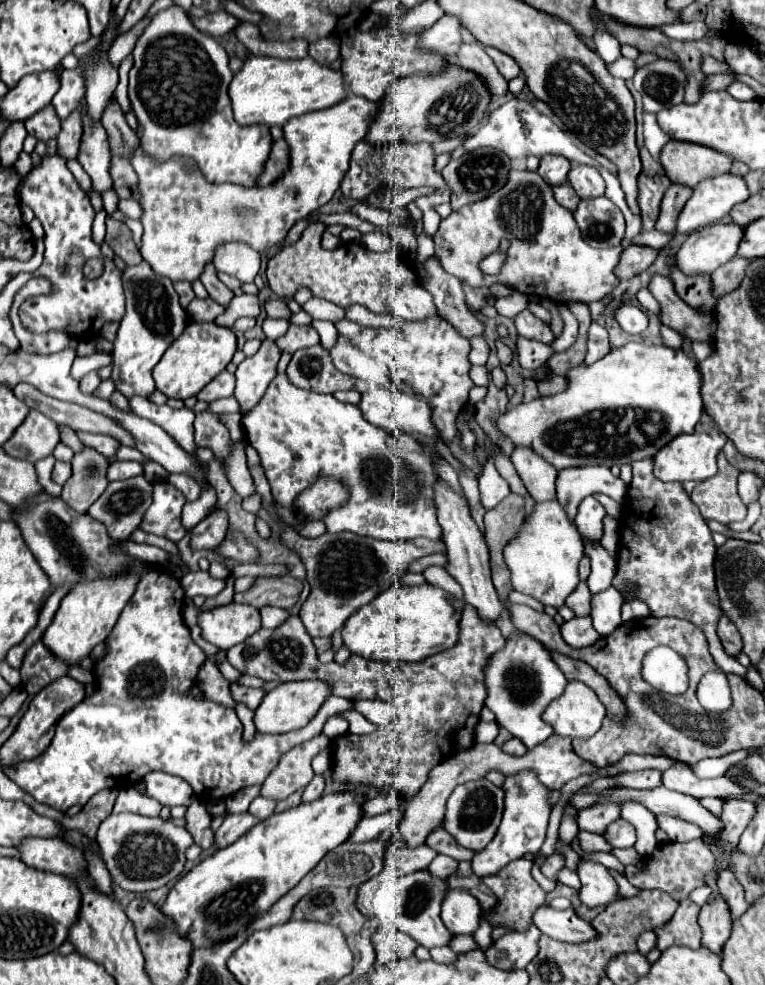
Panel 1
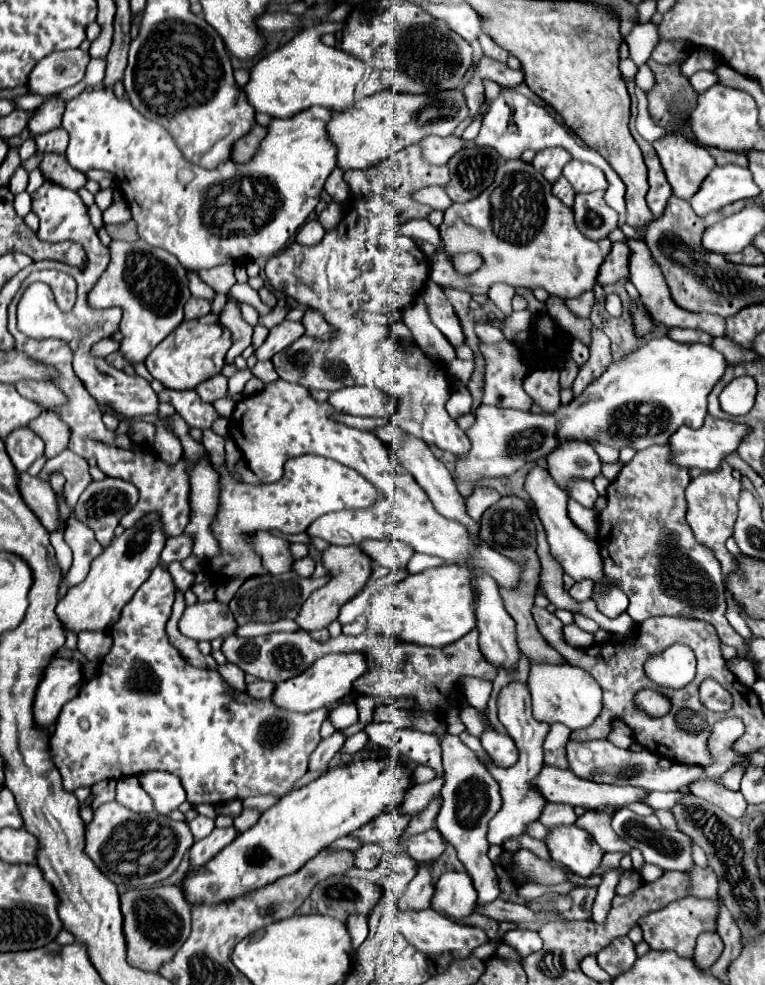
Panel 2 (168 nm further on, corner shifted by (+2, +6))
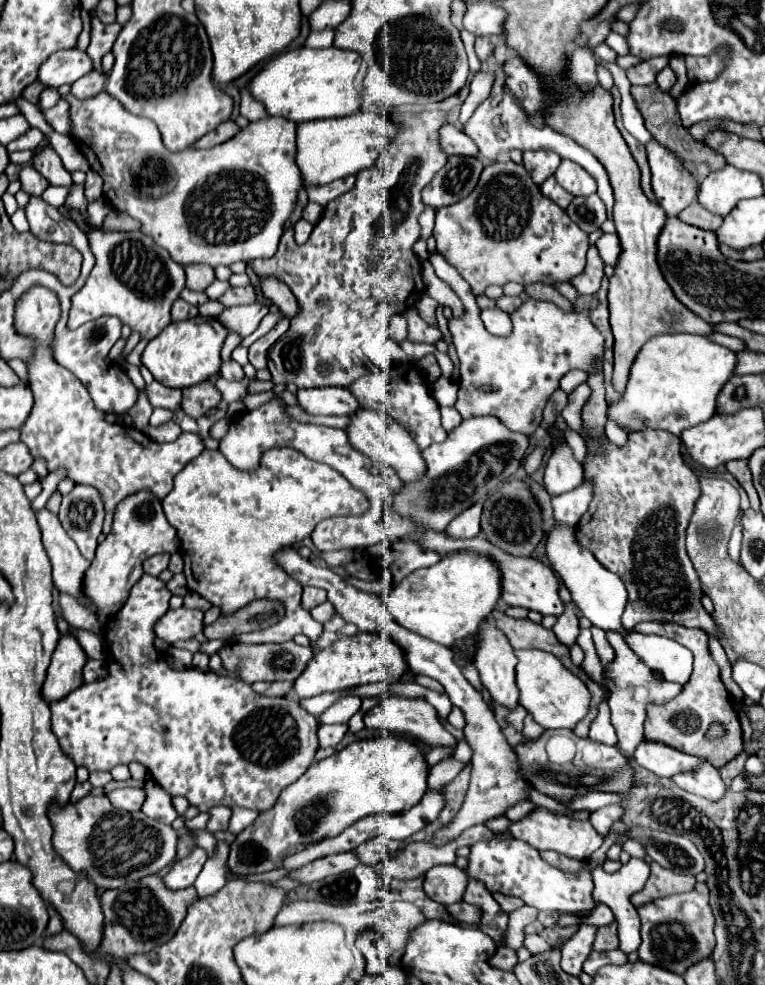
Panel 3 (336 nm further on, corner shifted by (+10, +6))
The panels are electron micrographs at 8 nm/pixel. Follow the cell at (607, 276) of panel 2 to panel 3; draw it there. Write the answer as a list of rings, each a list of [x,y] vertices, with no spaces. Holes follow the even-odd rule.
[[[592,245],[588,249],[586,269],[580,275],[572,277],[570,283],[578,291],[578,295],[594,295],[600,287],[602,277],[604,277],[604,261],[600,261],[600,255],[596,253],[596,247]]]

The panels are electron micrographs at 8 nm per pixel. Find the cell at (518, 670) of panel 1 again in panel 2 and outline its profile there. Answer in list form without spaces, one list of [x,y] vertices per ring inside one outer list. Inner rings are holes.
[[[512,679],[506,687],[500,689],[500,693],[498,693],[498,719],[508,729],[508,735],[516,741],[516,747],[520,751],[520,759],[516,765],[512,765],[508,769],[496,767],[496,765],[488,767],[492,777],[498,781],[500,795],[502,795],[502,809],[496,813],[496,817],[488,825],[488,843],[490,845],[504,845],[504,841],[518,837],[518,835],[524,835],[526,827],[540,819],[540,815],[548,803],[532,781],[540,775],[542,765],[544,765],[542,745],[544,745],[544,739],[548,735],[550,725],[534,719],[532,709],[530,709],[528,683],[520,683],[518,679]]]

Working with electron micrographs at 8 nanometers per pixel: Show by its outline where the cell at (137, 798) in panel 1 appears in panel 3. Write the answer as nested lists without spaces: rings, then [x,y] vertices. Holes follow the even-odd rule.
[[[122,787],[122,789],[114,789],[108,793],[108,799],[112,801],[112,805],[116,805],[118,809],[124,811],[138,811],[146,799],[146,791],[144,789],[136,789],[136,787]]]

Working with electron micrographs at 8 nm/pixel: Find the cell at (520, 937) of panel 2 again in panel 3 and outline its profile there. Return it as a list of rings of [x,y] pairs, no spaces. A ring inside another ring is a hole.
[[[530,935],[526,937],[526,947],[532,951],[532,953],[546,953],[546,951],[552,951],[552,945],[548,941],[544,941],[542,937],[538,935]]]

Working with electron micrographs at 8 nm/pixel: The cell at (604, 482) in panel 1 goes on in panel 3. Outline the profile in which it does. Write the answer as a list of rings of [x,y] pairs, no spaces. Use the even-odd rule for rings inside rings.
[[[494,307],[494,309],[484,309],[480,317],[482,317],[484,327],[486,327],[492,335],[498,335],[498,337],[510,335],[510,331],[512,331],[510,315],[504,313],[504,311],[500,311],[498,307]]]

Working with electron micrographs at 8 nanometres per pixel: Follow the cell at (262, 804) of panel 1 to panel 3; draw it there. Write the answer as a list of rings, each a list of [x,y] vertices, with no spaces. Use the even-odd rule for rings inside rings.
[[[218,841],[216,855],[206,861],[202,873],[198,875],[198,879],[194,883],[194,887],[198,891],[198,897],[210,897],[226,885],[224,865],[222,865],[222,861],[226,861],[226,857],[228,857],[228,843]]]

